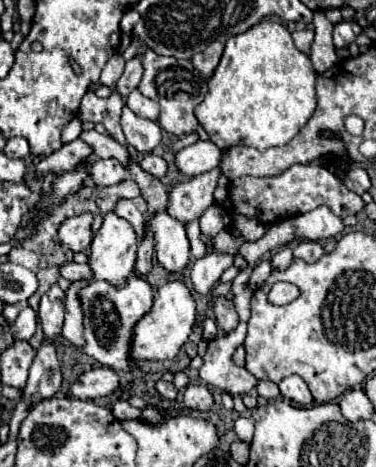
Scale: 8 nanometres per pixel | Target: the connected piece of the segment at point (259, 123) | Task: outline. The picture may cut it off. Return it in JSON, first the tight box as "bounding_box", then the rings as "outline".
{"bounding_box":[194,19,316,151],"outline":[[[264,19],[226,41],[222,59],[208,79],[208,93],[194,113],[222,151],[238,143],[250,143],[264,151],[290,143],[312,117],[316,109],[314,83],[316,71],[308,55],[296,49],[290,31],[278,21]]]}

